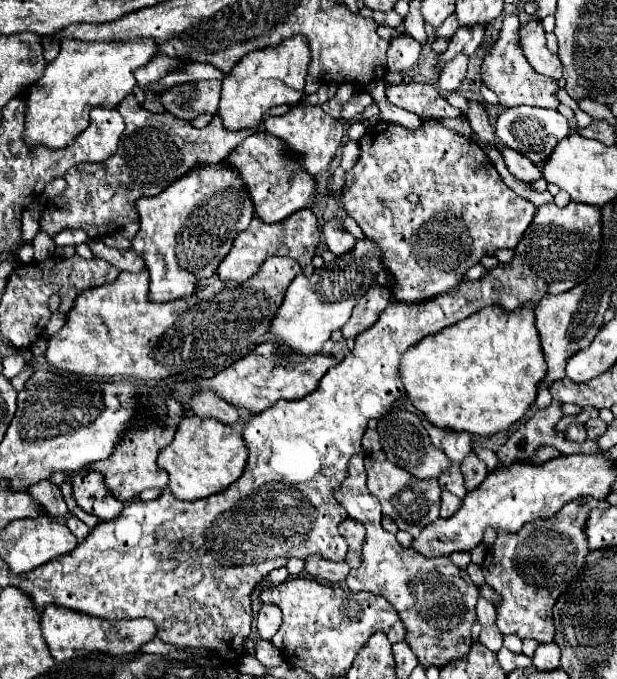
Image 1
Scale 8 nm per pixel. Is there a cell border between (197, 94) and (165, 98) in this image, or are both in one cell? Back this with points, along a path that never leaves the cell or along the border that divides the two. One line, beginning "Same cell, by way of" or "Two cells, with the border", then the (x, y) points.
Same cell, by way of (181, 94)

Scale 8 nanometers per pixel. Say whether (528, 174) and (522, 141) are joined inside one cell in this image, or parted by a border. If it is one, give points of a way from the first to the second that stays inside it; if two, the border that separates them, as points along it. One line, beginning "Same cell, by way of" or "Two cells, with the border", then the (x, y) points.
Two cells, with the border (503, 146), (516, 150), (518, 151), (518, 153), (525, 155), (541, 172)

